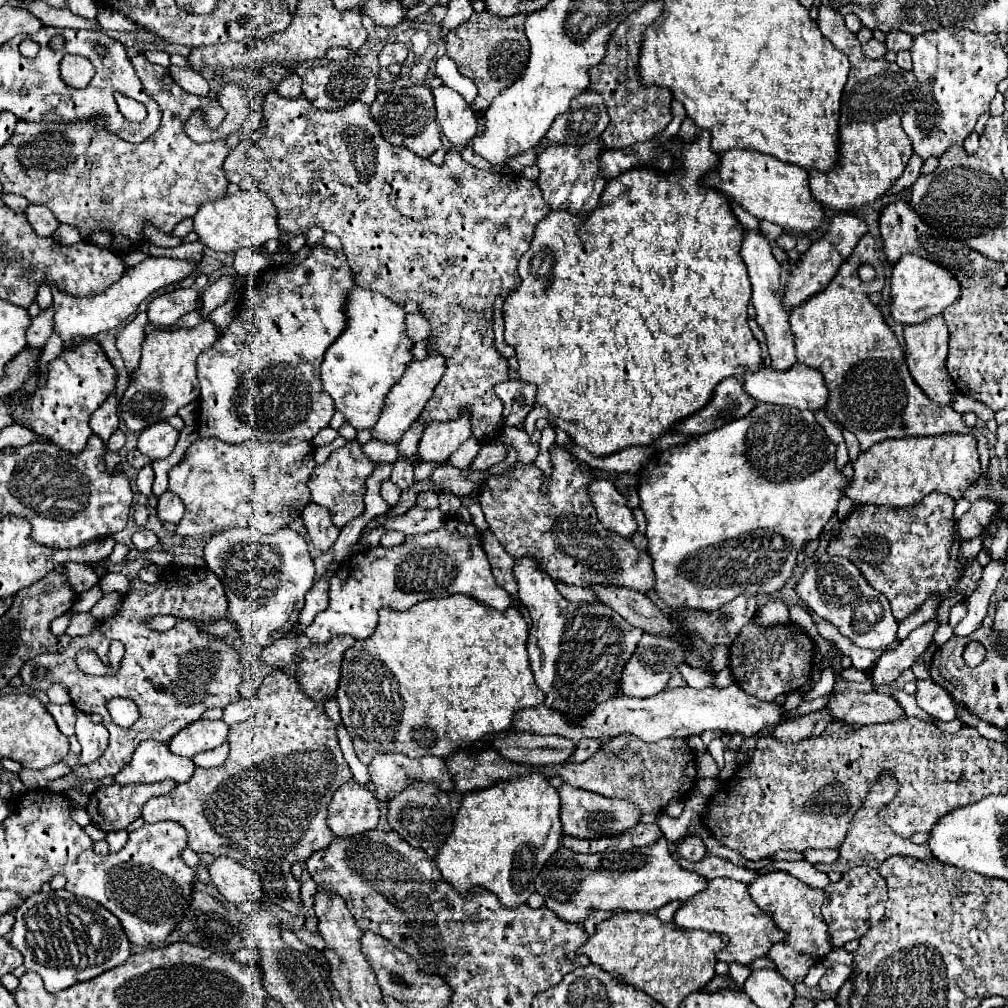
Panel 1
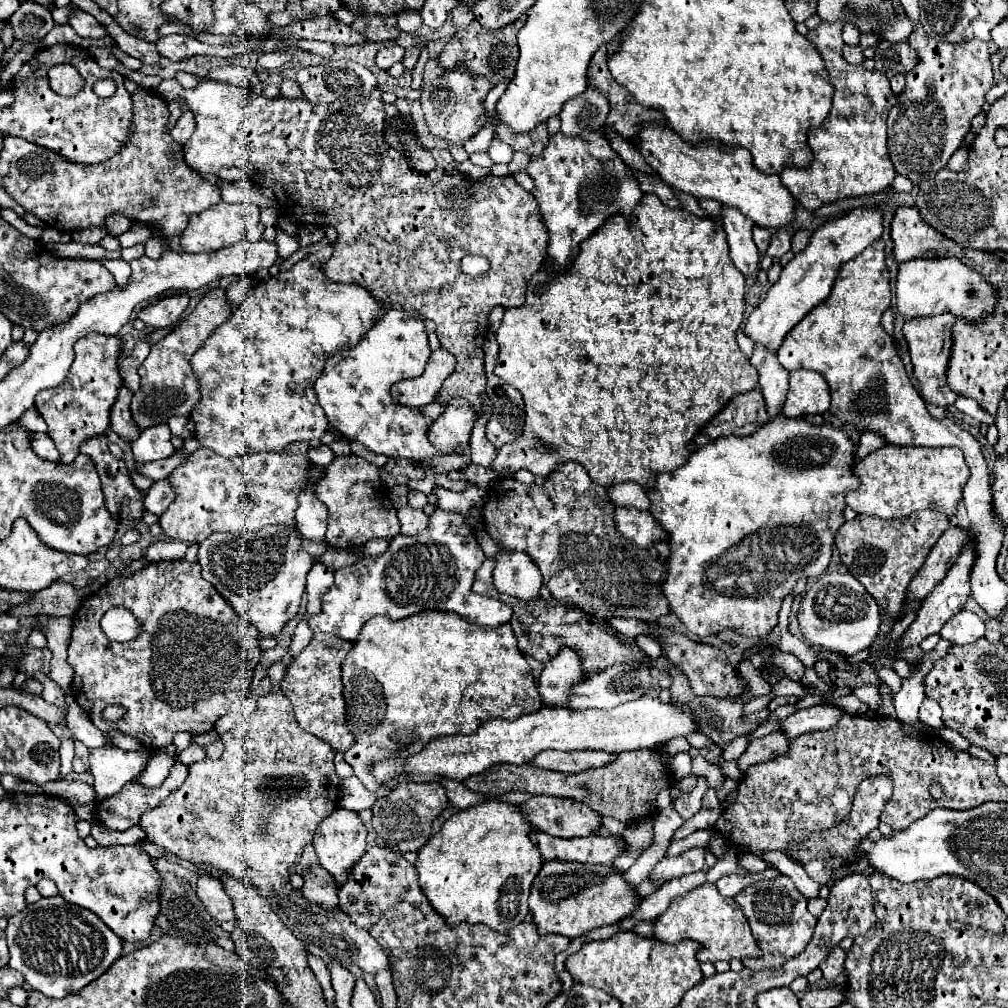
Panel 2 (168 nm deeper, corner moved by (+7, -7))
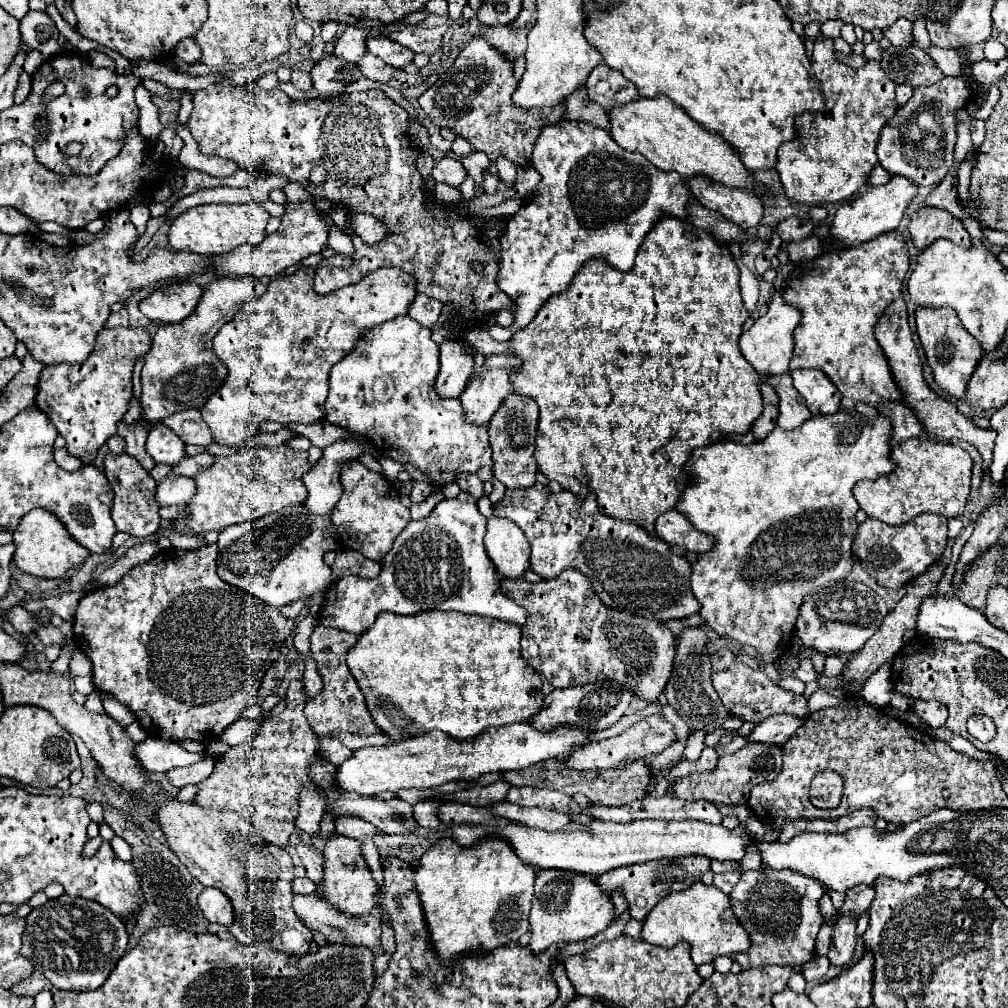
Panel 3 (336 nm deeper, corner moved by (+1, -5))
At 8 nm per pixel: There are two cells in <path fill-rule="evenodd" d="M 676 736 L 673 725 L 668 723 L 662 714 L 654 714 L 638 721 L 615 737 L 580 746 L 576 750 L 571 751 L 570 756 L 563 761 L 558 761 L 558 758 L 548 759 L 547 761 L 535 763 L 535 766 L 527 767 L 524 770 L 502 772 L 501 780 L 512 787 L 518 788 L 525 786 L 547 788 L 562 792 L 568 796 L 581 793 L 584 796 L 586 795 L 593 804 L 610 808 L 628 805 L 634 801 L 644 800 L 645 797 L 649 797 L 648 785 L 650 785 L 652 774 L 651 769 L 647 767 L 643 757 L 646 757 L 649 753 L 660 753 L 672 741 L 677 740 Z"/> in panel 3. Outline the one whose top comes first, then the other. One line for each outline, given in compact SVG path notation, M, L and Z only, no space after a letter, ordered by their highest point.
M654 714L638 721L629 729L626 729L623 733L615 737L580 746L576 750L571 751L570 756L565 758L563 762L566 768L577 769L578 771L619 769L630 765L630 763L636 759L646 757L649 753L660 753L660 751L668 747L672 741L677 740L676 736L673 725L668 723L662 714Z
M554 758L535 763L535 766L527 767L524 770L502 772L501 780L512 787L518 788L525 786L547 788L562 792L568 796L581 793L584 796L586 795L595 805L614 808L649 797L648 785L650 785L651 775L651 769L647 767L644 758L636 759L630 765L619 769L601 769L595 771L568 769L565 767L563 761L558 761L558 758Z

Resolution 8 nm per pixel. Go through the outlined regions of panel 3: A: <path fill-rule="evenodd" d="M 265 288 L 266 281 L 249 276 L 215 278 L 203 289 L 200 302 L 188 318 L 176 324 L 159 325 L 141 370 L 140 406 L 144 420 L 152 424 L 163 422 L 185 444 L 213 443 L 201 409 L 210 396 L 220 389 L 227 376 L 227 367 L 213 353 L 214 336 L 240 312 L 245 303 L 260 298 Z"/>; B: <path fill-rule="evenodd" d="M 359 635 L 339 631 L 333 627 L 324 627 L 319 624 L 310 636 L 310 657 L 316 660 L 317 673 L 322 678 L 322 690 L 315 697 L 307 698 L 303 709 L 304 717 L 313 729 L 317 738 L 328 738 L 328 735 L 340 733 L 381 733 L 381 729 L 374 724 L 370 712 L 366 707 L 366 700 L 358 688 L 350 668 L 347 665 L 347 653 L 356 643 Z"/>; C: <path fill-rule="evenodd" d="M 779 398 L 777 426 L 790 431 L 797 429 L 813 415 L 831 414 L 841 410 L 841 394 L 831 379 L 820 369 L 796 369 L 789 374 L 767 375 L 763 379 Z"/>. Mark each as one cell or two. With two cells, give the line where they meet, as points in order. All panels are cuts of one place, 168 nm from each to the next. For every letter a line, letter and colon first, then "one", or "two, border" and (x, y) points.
A: two, border (200, 410), (198, 408), (179, 410), (169, 414), (163, 421)
B: one
C: two, border (789, 374), (795, 390), (803, 398), (805, 406), (812, 416)

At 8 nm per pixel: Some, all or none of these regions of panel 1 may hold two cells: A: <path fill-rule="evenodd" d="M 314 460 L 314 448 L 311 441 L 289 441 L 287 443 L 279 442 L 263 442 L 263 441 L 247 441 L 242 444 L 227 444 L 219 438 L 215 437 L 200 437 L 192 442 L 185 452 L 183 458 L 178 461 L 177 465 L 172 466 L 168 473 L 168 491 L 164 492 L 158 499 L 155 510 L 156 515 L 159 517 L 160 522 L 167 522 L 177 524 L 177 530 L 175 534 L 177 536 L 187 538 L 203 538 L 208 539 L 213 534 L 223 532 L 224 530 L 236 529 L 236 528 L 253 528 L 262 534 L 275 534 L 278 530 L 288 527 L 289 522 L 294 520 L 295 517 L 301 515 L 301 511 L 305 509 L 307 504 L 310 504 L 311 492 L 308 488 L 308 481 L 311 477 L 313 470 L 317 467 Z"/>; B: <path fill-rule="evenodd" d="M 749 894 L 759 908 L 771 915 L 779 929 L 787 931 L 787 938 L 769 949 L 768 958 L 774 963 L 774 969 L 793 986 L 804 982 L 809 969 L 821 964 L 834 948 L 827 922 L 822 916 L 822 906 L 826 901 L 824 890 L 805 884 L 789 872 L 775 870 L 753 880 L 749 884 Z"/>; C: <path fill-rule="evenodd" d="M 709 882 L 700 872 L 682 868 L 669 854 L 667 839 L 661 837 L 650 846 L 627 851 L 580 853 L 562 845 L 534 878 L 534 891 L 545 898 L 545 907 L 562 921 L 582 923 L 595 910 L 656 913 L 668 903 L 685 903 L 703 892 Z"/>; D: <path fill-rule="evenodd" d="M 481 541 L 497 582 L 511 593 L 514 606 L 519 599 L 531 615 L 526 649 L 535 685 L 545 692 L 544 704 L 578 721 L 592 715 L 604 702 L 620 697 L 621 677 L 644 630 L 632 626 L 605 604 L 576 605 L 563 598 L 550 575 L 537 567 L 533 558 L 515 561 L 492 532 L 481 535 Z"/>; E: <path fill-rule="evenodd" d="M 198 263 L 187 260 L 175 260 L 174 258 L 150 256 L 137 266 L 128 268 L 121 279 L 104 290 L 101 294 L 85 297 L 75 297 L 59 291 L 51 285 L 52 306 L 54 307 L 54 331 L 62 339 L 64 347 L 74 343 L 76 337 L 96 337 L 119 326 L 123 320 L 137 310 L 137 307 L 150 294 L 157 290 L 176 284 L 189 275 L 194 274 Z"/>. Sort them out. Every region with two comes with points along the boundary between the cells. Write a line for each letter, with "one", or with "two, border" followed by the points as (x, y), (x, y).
A: two, border (168, 491), (172, 491), (183, 503), (183, 514), (176, 523)
B: one
C: one
D: two, border (516, 561), (512, 567), (512, 572), (516, 579), (518, 598)
E: one

